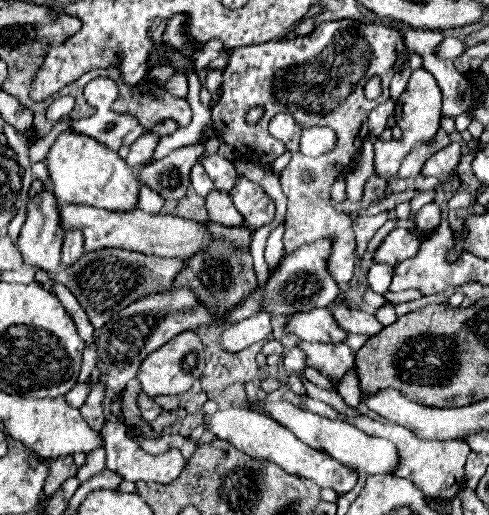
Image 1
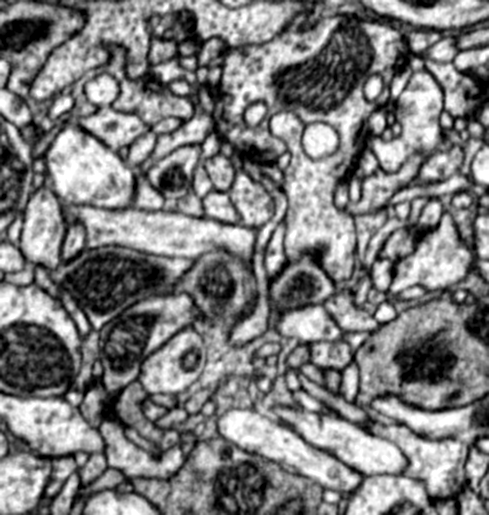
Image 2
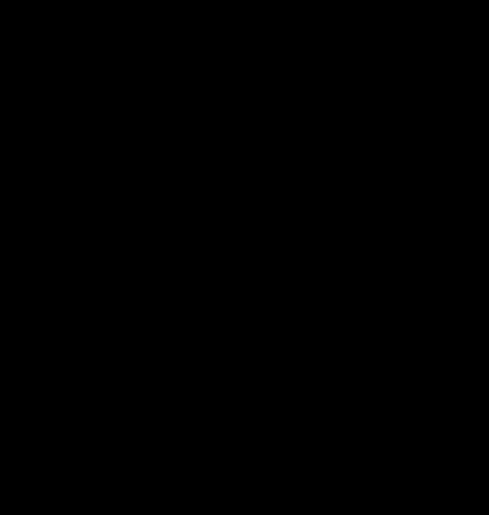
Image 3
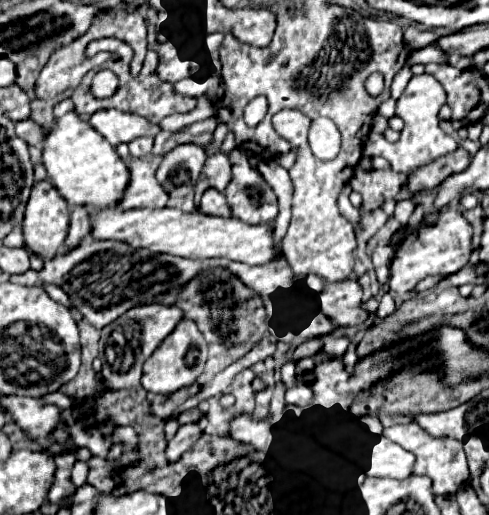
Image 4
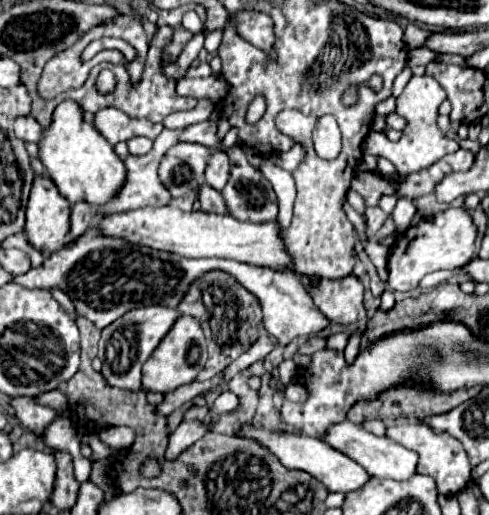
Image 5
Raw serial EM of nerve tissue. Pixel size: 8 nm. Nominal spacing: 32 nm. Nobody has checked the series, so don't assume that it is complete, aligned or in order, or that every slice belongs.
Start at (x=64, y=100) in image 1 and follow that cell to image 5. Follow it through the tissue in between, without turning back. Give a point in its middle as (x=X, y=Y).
(x=79, y=162)

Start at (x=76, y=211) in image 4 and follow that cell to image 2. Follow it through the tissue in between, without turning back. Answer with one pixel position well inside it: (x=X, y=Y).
(x=74, y=243)

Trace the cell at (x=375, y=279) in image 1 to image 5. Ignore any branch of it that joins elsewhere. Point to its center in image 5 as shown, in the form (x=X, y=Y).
(x=380, y=255)

